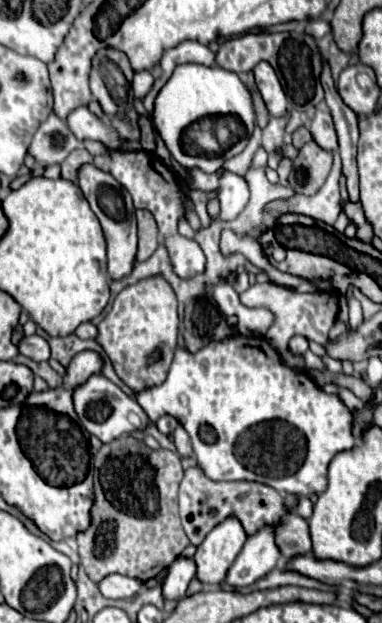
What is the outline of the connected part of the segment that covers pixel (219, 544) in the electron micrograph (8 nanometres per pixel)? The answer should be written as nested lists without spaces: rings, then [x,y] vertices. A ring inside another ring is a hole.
[[[236,518],[220,522],[198,546],[194,554],[196,578],[202,584],[222,584],[228,568],[236,560],[246,542],[246,532],[238,526]]]

